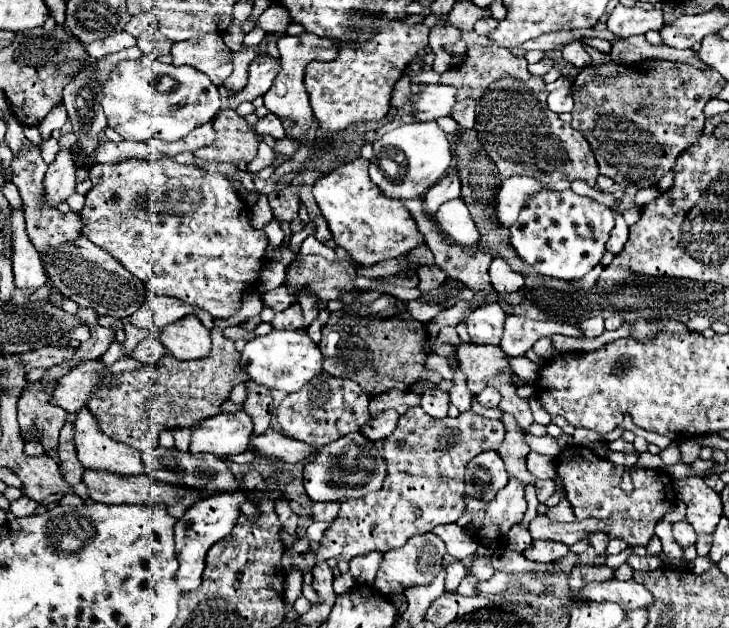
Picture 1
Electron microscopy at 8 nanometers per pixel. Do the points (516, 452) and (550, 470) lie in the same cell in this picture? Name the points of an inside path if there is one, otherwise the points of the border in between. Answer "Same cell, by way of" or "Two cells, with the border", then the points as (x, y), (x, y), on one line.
Two cells, with the border (531, 451), (526, 456), (526, 464), (528, 472), (532, 474), (533, 479), (535, 479)

